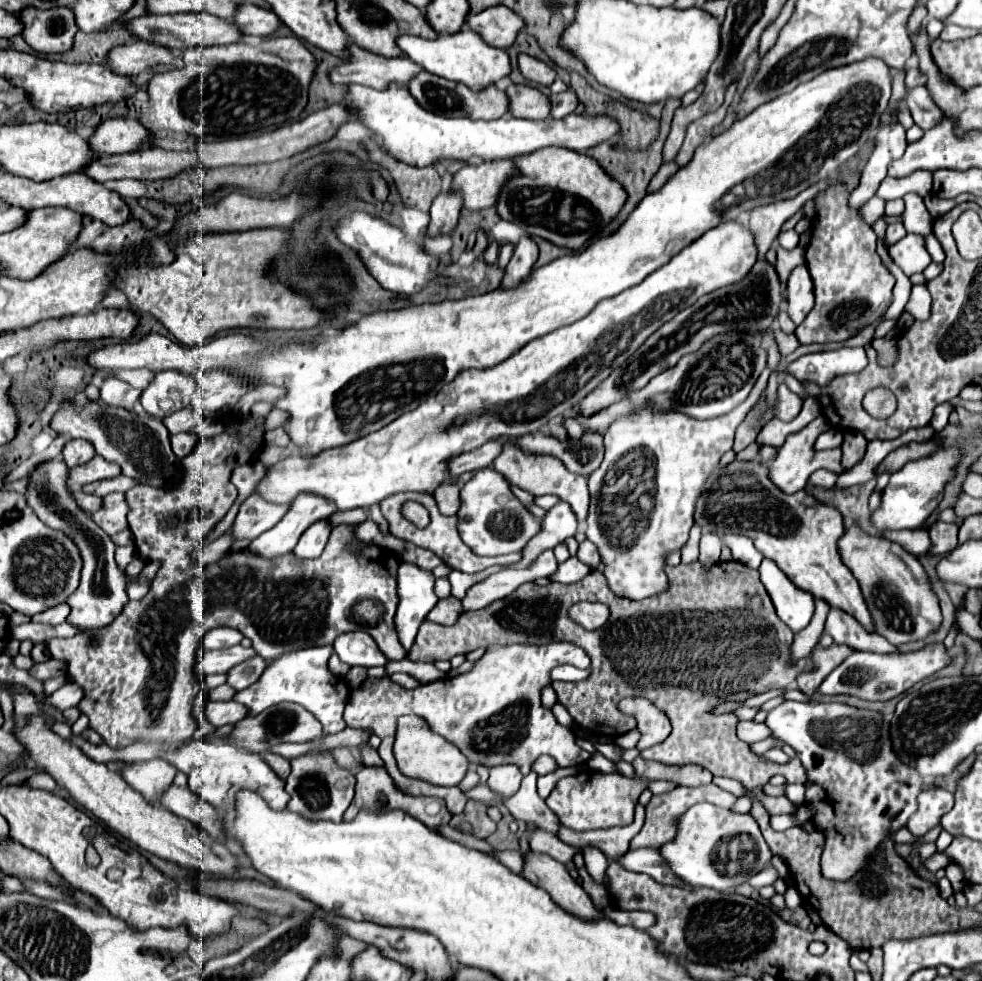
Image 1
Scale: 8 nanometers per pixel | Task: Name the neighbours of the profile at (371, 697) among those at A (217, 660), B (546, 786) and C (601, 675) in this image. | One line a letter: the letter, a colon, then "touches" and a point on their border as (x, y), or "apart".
A: apart
B: touches (570, 766)
C: touches (547, 643)

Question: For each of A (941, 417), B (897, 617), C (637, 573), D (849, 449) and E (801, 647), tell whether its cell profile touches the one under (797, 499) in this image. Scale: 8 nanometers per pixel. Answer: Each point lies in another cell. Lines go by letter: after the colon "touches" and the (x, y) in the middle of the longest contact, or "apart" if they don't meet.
A: apart
B: touches (854, 577)
C: touches (700, 494)
D: apart
E: touches (823, 600)

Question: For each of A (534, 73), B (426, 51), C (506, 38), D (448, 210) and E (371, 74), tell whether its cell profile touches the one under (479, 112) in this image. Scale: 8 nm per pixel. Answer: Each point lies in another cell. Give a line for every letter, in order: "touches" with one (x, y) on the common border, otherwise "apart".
A: apart
B: touches (457, 81)
C: apart
D: apart
E: touches (413, 77)

